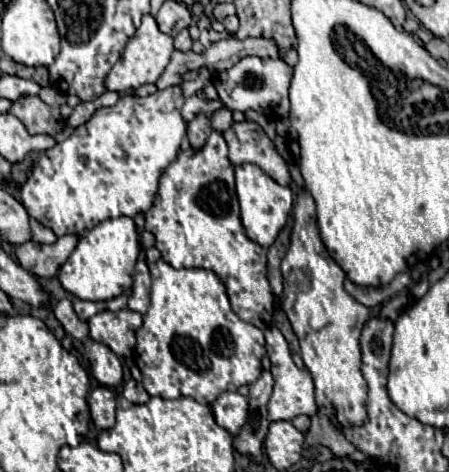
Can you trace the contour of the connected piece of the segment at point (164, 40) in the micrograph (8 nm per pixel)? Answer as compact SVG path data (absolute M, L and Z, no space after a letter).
M145 16L141 26L137 28L135 36L129 40L123 56L119 58L119 62L111 68L111 72L107 74L105 78L105 88L107 90L113 90L113 92L127 92L127 90L135 90L143 84L155 84L159 80L159 76L163 74L165 66L169 64L169 58L171 58L171 52L173 52L173 38L163 34L159 28L157 28L157 22L153 16Z

